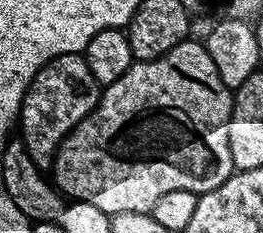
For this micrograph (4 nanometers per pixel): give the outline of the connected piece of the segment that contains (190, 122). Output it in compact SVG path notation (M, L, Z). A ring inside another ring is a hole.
M192 37L185 39L183 43L174 45L174 49L170 49L157 59L133 62L132 67L126 69L126 73L122 73L122 77L118 77L118 81L109 83L103 88L104 96L101 99L99 96L95 106L69 131L68 136L61 141L59 147L55 148L50 175L53 175L51 178L54 180L55 190L59 194L72 201L94 205L94 209L102 209L102 213L106 213L110 217L118 213L150 213L156 202L160 198L166 197L166 193L178 193L178 189L186 189L199 197L208 191L218 189L218 185L222 185L232 176L234 168L230 157L228 122L232 116L233 92L224 84L222 77L218 77L218 68L214 66L214 60L210 58L210 53L204 48L203 42L196 40L195 43L194 39Z

